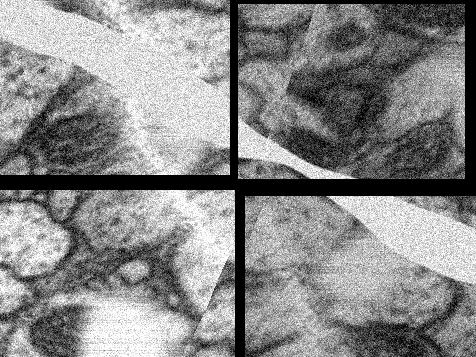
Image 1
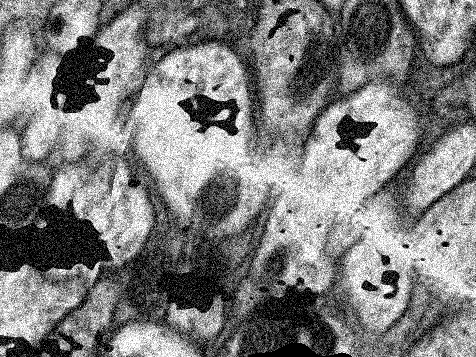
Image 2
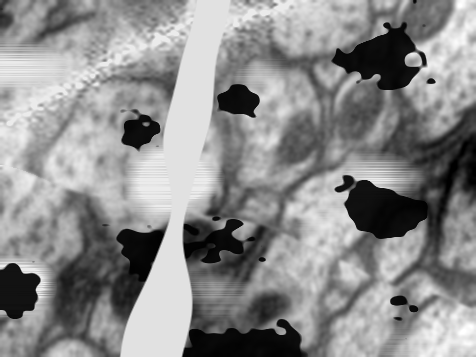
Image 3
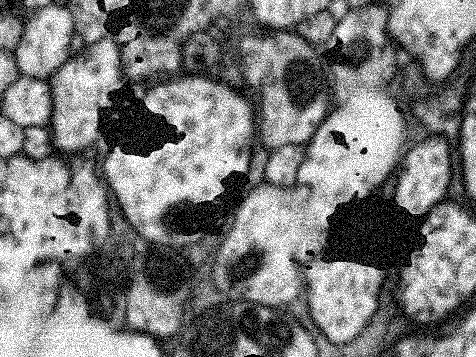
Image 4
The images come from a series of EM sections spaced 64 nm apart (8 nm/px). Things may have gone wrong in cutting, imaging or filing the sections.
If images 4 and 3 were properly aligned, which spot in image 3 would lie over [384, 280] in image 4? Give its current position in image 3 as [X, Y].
[392, 345]

